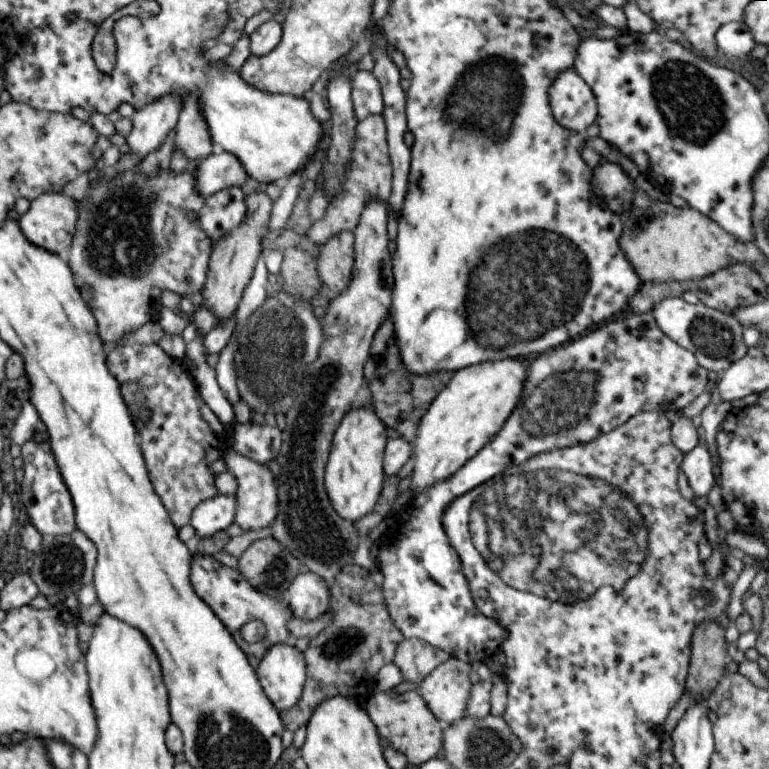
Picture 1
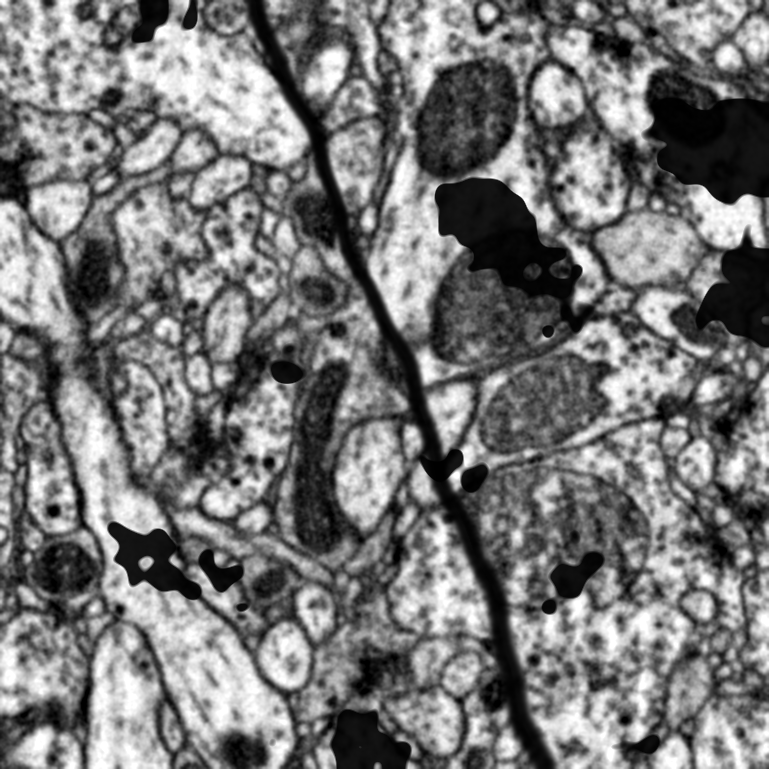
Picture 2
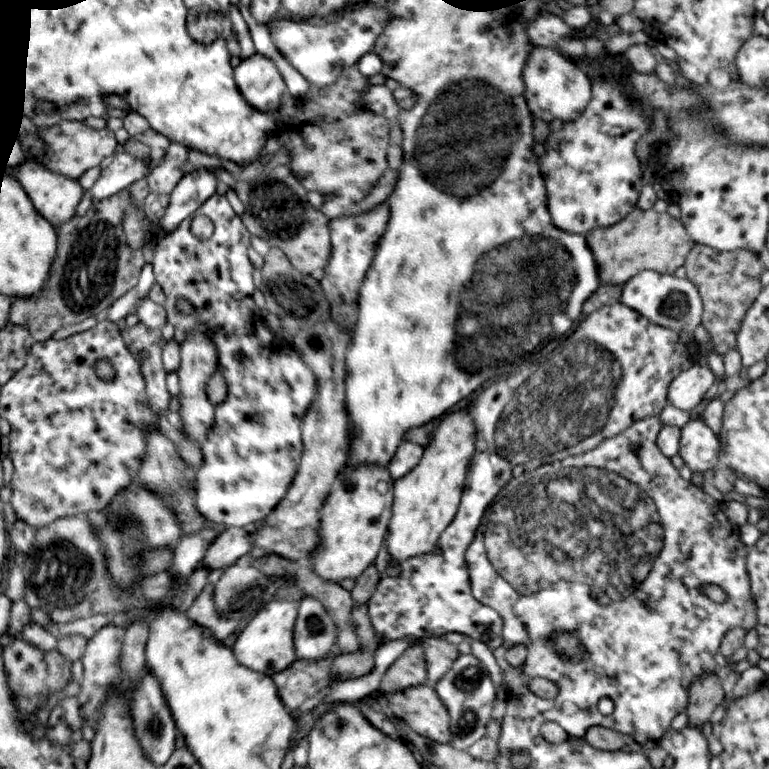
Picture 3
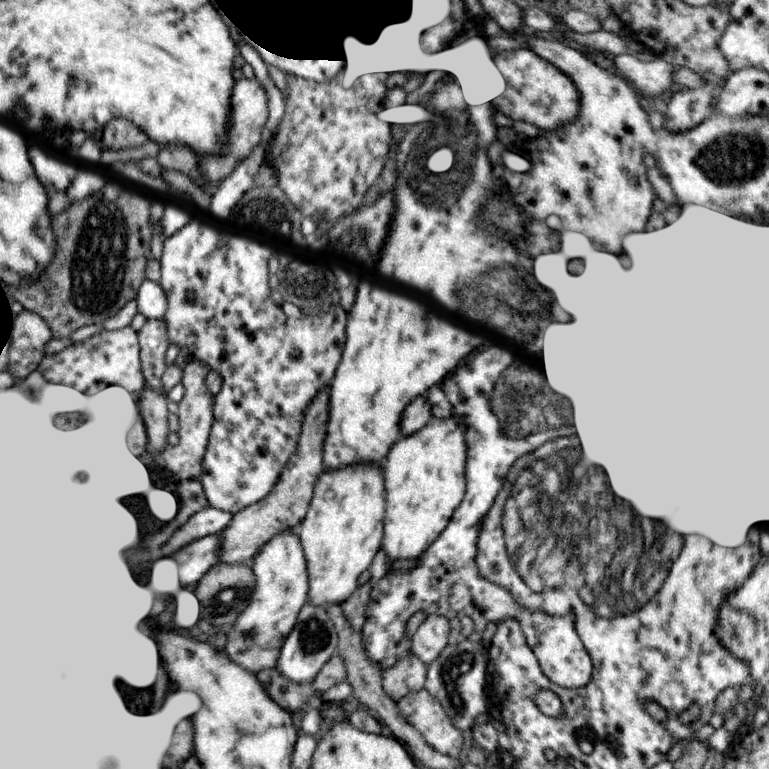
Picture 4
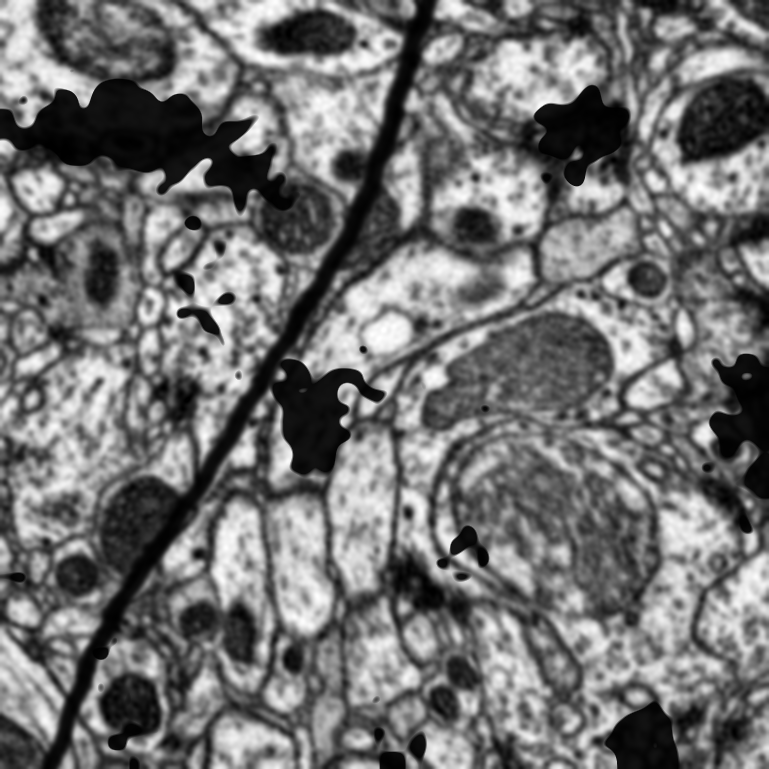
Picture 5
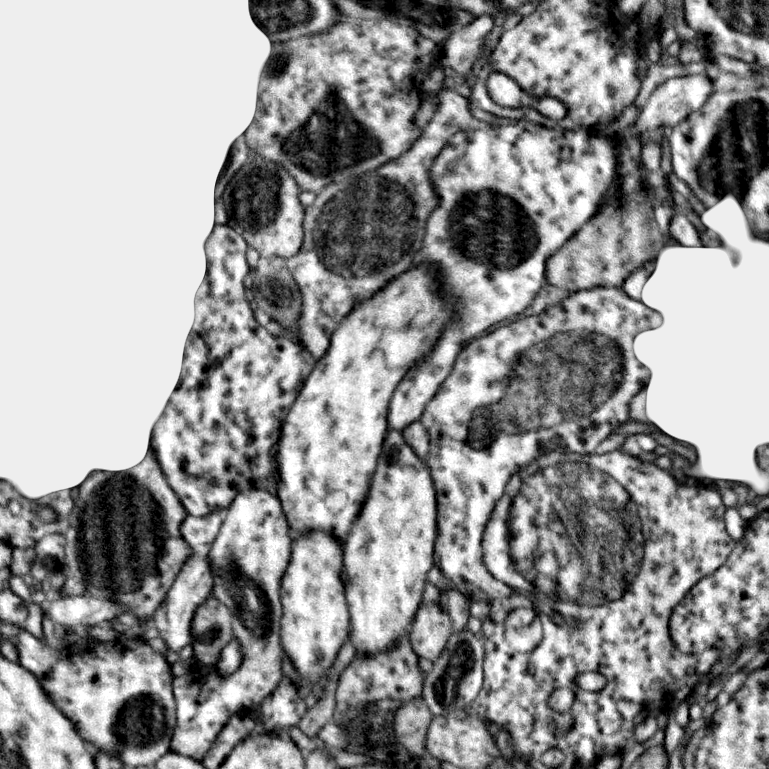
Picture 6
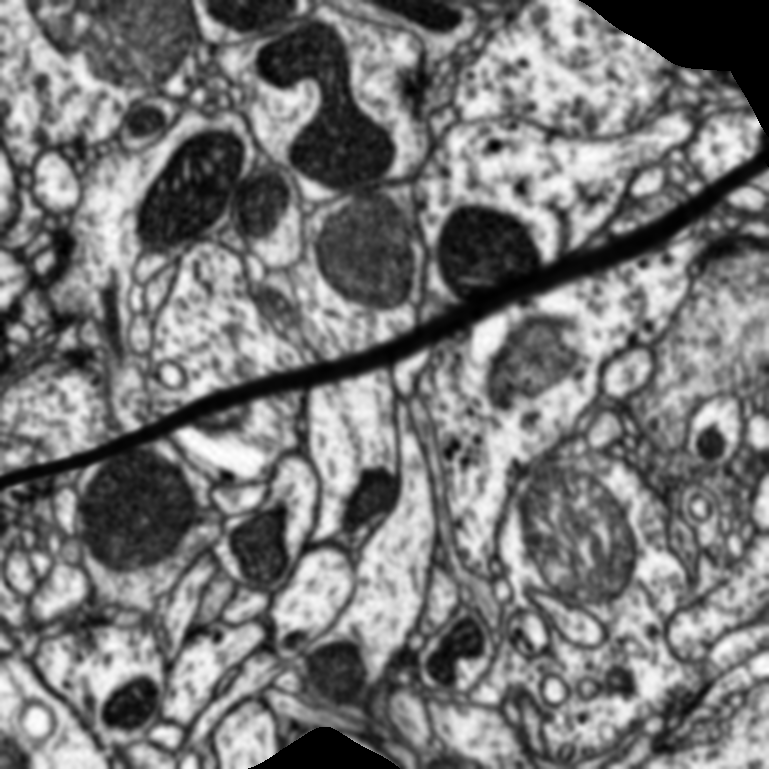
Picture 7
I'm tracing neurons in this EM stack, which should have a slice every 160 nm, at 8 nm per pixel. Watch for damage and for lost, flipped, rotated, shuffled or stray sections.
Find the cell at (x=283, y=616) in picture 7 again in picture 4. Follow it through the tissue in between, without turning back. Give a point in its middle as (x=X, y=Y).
(x=342, y=531)

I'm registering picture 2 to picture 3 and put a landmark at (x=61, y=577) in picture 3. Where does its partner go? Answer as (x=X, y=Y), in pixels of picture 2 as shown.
(x=69, y=572)

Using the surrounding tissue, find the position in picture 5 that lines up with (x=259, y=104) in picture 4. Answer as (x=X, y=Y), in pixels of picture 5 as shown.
(x=285, y=106)

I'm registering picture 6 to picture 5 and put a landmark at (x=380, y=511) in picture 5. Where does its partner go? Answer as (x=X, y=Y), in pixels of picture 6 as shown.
(x=418, y=529)

